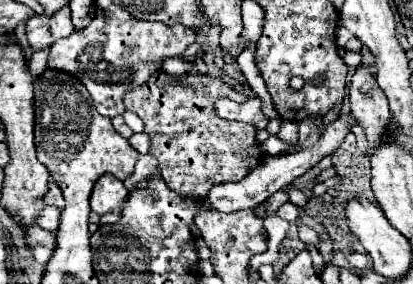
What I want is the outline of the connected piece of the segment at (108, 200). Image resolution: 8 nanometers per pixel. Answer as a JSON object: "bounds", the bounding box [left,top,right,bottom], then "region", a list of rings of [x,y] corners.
{"bounds":[90,174,130,216],"region":[[[104,174],[94,184],[94,190],[90,196],[90,208],[100,216],[106,212],[120,212],[124,208],[124,202],[128,200],[128,194],[130,192],[116,176]]]}

